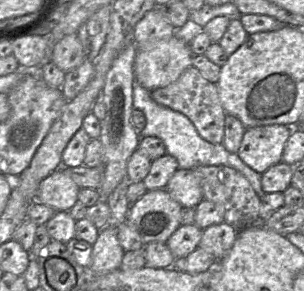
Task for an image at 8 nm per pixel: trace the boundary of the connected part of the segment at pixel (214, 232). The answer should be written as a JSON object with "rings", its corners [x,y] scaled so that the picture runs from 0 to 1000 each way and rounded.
{"rings":[[[743,763],[688,777],[664,797],[655,849],[724,897],[760,863],[783,794]]]}

